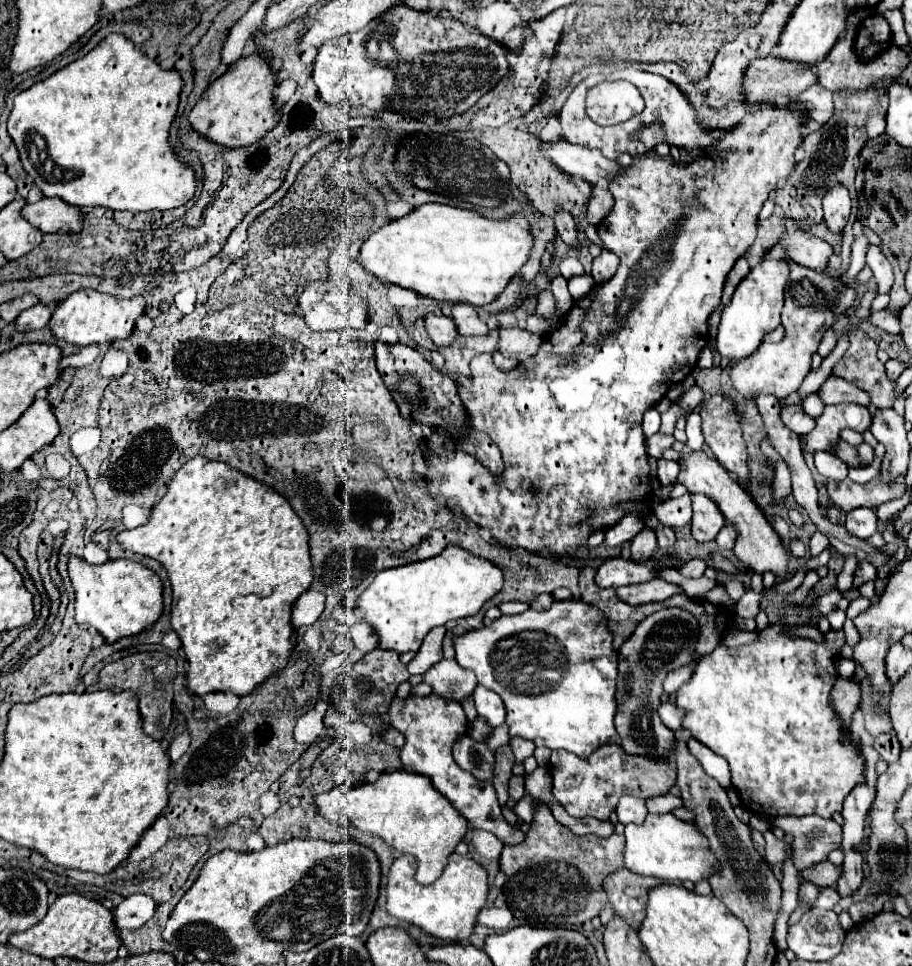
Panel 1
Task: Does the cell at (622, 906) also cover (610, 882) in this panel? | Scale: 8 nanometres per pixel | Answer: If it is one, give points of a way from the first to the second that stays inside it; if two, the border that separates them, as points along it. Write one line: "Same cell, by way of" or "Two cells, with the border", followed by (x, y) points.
Same cell, by way of (618, 906)

